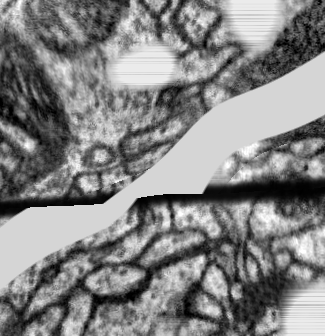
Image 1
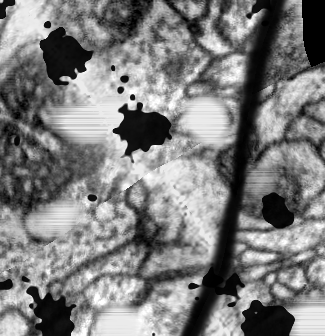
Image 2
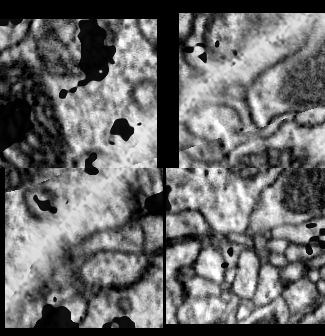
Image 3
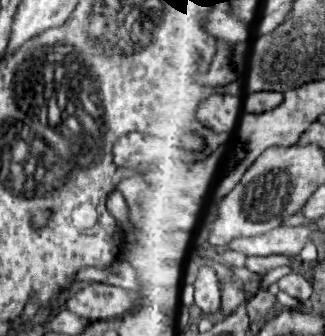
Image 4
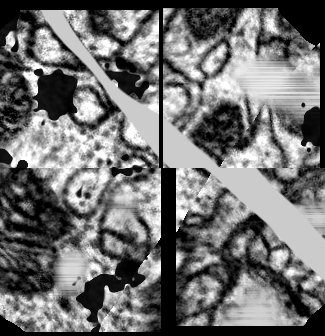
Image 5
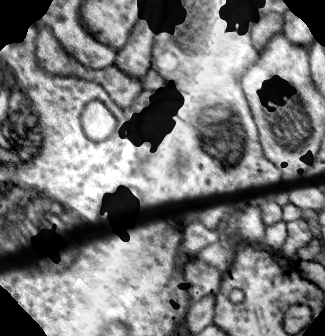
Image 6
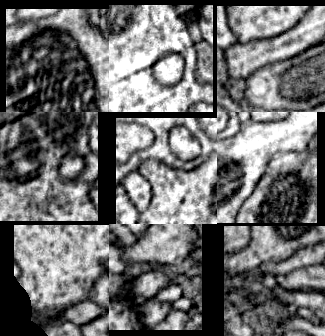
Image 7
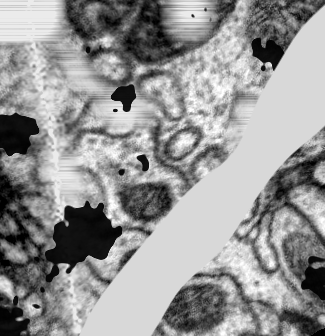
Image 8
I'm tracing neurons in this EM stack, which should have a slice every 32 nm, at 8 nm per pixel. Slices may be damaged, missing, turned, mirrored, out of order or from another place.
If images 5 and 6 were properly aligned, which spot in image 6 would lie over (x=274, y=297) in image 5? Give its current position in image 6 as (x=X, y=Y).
(x=274, y=269)

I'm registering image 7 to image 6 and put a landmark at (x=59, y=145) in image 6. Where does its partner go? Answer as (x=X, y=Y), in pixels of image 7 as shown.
(x=127, y=51)

